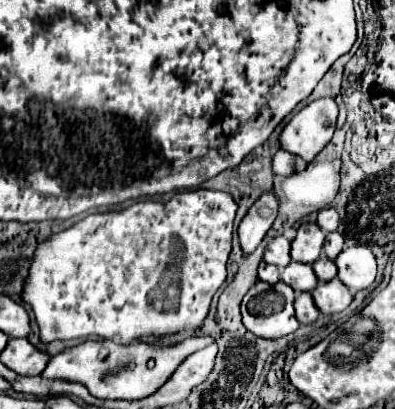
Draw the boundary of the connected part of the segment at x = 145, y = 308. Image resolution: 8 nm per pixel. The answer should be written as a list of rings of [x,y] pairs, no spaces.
[[[193,189],[193,191],[179,191],[179,193],[171,195],[169,201],[167,199],[145,199],[145,201],[137,201],[121,211],[93,213],[93,215],[87,215],[85,219],[77,221],[75,225],[71,225],[65,231],[51,233],[45,241],[41,241],[37,245],[37,249],[31,257],[31,265],[29,265],[25,283],[23,283],[23,291],[21,291],[21,301],[31,305],[31,311],[39,325],[39,341],[51,343],[51,341],[69,341],[69,339],[97,335],[103,339],[117,339],[119,345],[131,345],[137,339],[161,335],[161,325],[163,325],[163,337],[155,337],[155,339],[165,339],[169,335],[175,335],[175,333],[181,333],[187,329],[199,329],[209,313],[213,295],[225,283],[225,277],[227,277],[225,263],[231,253],[231,231],[233,231],[235,213],[237,213],[237,203],[229,193],[217,191],[217,189]]]

